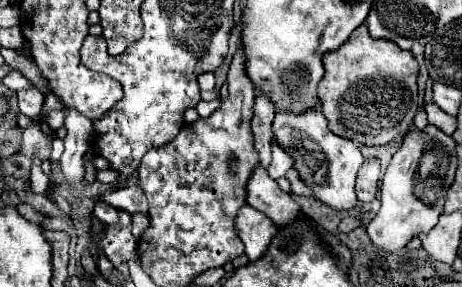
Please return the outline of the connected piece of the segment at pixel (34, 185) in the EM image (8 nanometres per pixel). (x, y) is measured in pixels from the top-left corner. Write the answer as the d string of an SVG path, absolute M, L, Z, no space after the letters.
M35 154L34 159L32 160L31 164L31 188L34 193L40 195L46 195L47 190L50 185L50 179L46 176L41 170L41 161Z

